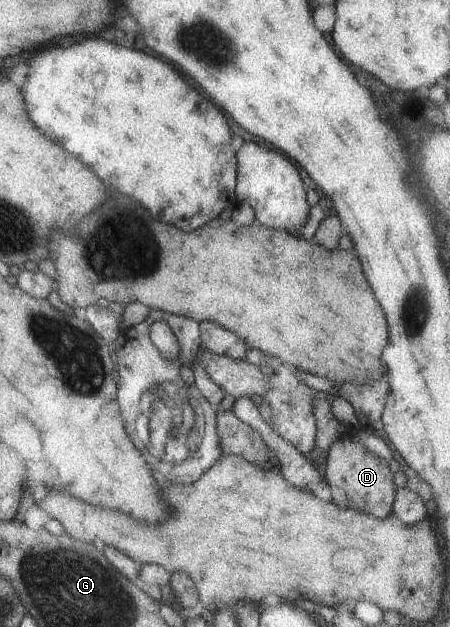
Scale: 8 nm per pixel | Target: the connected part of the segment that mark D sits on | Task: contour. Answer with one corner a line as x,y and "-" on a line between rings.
343,435
328,449
325,465
320,469
330,490
331,499
339,507
347,507
383,519
392,512
396,487
387,462
370,453
355,437

